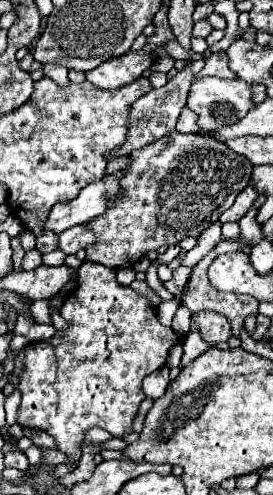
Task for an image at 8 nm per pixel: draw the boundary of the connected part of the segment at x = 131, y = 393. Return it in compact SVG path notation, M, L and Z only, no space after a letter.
M84 262L84 264L78 268L77 281L79 281L79 283L74 294L68 296L68 298L64 300L62 308L60 308L60 316L68 322L68 328L64 328L60 336L52 336L52 338L48 338L48 340L32 342L32 344L28 344L28 348L26 348L26 356L28 356L28 358L24 360L24 362L26 362L26 370L24 370L24 376L22 376L20 384L18 384L18 390L22 392L22 402L20 402L18 416L16 416L16 418L18 418L18 424L28 426L28 428L36 428L36 430L44 430L44 432L48 432L50 436L54 436L54 440L58 442L58 448L70 456L70 460L72 460L72 462L68 462L70 466L76 466L76 464L78 464L80 454L82 454L82 442L84 442L84 436L86 436L86 432L88 432L90 428L104 428L104 430L108 430L108 432L110 432L112 436L116 436L116 438L122 438L124 434L132 432L134 414L136 414L140 402L144 400L144 394L142 394L142 378L148 376L148 374L152 374L154 370L162 368L162 366L166 364L168 352L170 352L176 344L182 344L184 338L188 336L188 334L176 334L176 332L172 330L172 326L164 326L164 324L156 318L158 308L150 302L150 298L148 298L148 296L142 296L142 294L138 294L138 292L134 292L130 286L118 284L118 280L116 280L116 270L112 268L101 264L92 264L92 262Z

